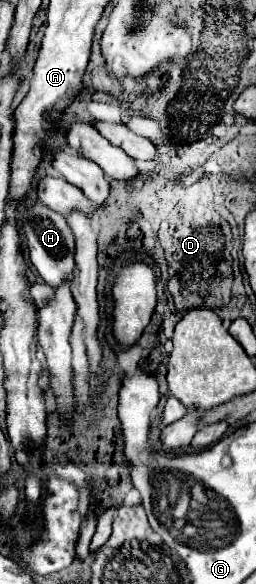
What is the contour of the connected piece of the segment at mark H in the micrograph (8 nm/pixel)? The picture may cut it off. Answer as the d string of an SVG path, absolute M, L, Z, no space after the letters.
M35 205L23 215L23 231L27 237L27 247L31 255L31 263L43 277L43 281L57 289L63 283L73 281L73 269L75 269L75 237L71 233L71 227L63 215L57 215L55 211L49 211L43 205Z

